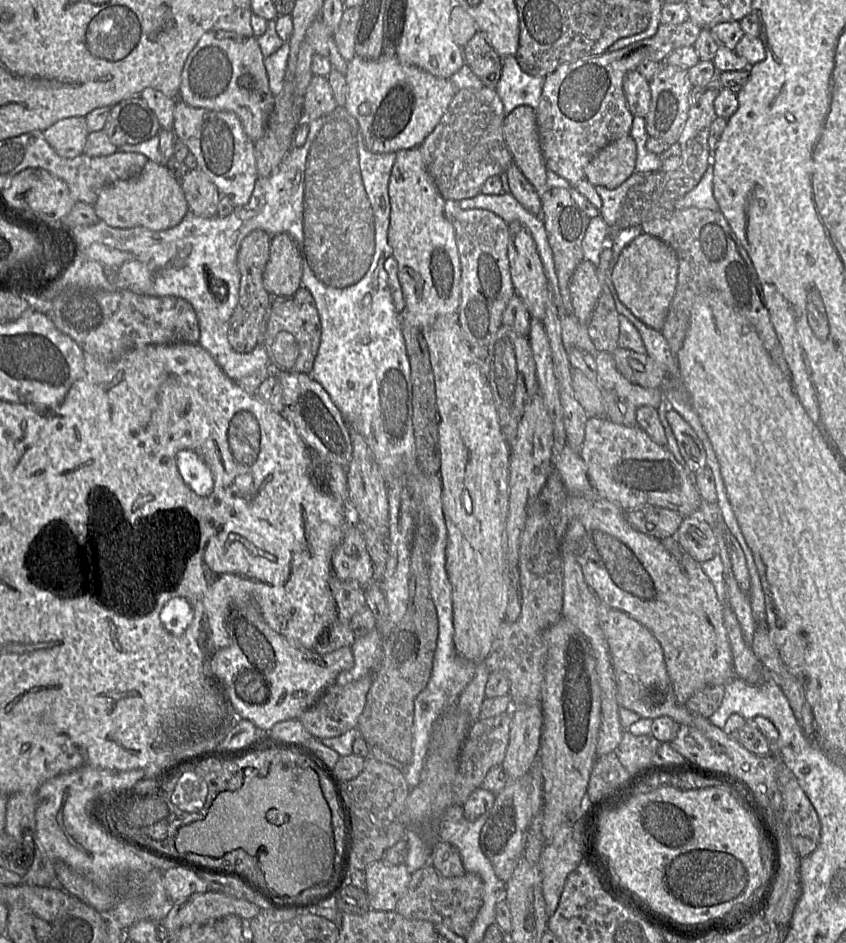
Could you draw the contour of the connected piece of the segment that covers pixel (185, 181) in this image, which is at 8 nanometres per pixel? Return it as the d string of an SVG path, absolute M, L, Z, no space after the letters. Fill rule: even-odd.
M190 169L181 179L189 210L201 217L218 217L219 190L199 169Z

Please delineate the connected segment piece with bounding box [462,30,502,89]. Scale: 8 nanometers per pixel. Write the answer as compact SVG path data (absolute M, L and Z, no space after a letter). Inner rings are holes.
M478 30L464 46L466 64L485 86L495 89L502 73L502 58L489 43L486 35Z

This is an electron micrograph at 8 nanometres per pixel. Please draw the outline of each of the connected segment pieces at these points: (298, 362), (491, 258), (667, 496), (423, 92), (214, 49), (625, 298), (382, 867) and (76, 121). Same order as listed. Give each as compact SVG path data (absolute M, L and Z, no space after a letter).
M300 286L292 295L272 298L262 341L269 356L271 371L309 374L319 349L320 339L320 318L308 289Z
M446 200L444 214L454 227L461 264L461 294L456 314L457 322L469 345L487 346L502 326L502 314L509 300L516 295L508 259L509 224L490 210L462 209L457 200Z
M591 417L585 426L585 437L579 455L586 464L588 478L597 494L624 511L650 505L674 510L683 517L699 516L702 497L687 470L671 451L653 441L640 427L627 427L604 417Z
M356 55L348 62L345 79L345 108L356 119L364 144L373 153L419 147L440 122L457 91L451 79L434 76L386 55L377 60Z
M214 31L206 32L185 61L179 89L180 100L195 108L235 113L247 136L256 142L265 133L275 103L264 58L254 36L219 38Z
M642 233L620 253L611 271L619 300L649 327L663 328L677 286L679 261L675 251L661 239Z
M375 861L365 868L366 894L371 910L395 911L405 894L412 873L406 864Z
M83 116L61 119L43 131L46 141L55 152L68 159L83 153L89 133Z

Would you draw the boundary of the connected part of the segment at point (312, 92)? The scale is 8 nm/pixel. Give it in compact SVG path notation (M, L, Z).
M314 75L303 98L304 117L312 121L331 113L337 106L326 77Z

